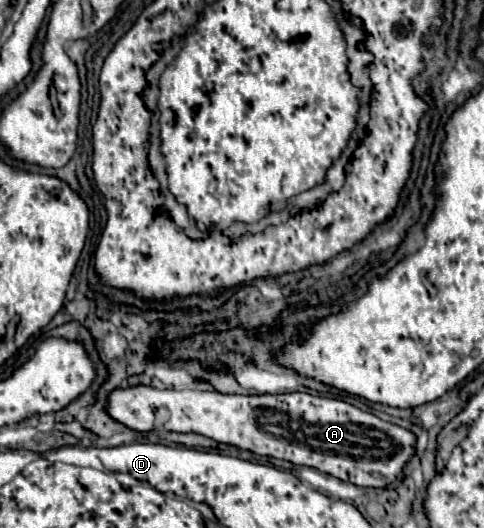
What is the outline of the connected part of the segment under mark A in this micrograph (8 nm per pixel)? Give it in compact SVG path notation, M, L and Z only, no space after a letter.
M146 386L120 388L108 398L108 414L138 432L156 428L196 432L216 442L234 444L258 456L282 458L316 468L334 478L364 488L386 488L414 454L417 438L403 427L380 420L352 404L334 398L292 394L240 396L214 390L158 390Z

